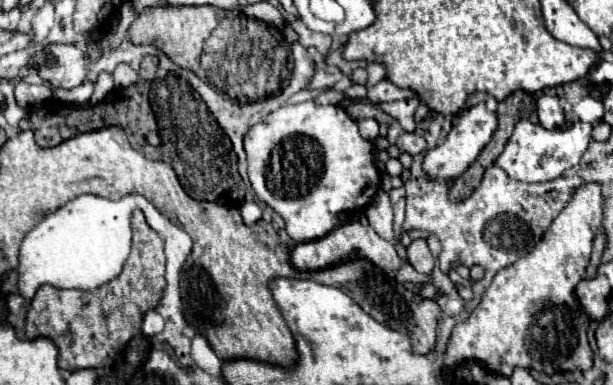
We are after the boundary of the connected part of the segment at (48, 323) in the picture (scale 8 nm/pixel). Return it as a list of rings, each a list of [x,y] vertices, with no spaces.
[[[139,209],[131,217],[133,227],[133,247],[131,255],[121,271],[121,275],[97,291],[79,291],[79,289],[55,289],[51,285],[39,287],[35,293],[29,313],[27,313],[27,339],[47,337],[59,349],[59,367],[61,369],[93,369],[105,367],[113,357],[123,351],[139,331],[143,317],[153,309],[165,287],[165,255],[163,239],[153,231]]]

